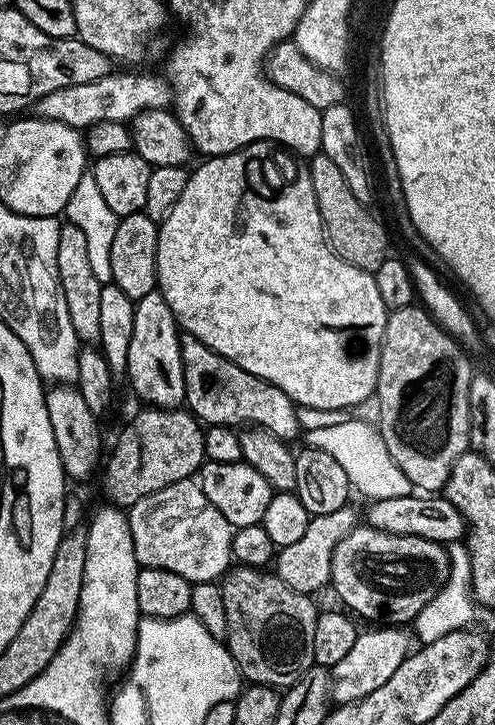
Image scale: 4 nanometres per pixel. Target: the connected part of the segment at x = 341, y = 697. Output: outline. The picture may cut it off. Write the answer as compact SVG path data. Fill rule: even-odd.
M380 626L378 630L361 631L352 649L331 667L333 677L331 699L337 704L348 704L350 701L368 697L390 680L394 671L410 654L411 633L400 626ZM409 632L409 634L407 633Z

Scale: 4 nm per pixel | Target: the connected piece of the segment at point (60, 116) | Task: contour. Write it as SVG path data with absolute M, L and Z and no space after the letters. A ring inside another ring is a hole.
M110 70L102 78L98 78L89 84L75 84L66 86L62 90L54 90L46 94L42 99L37 100L34 105L34 112L41 120L60 120L66 126L87 130L98 122L118 122L124 124L130 122L137 113L147 108L168 108L172 104L172 93L167 79L156 76L143 76L140 70L124 70L128 72L116 72Z

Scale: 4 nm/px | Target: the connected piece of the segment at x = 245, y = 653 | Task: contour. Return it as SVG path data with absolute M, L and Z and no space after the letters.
M236 566L223 577L219 585L222 600L226 608L226 647L232 655L232 661L239 668L241 677L249 685L263 686L272 689L272 672L260 664L260 630L262 626L272 618L272 614L292 614L292 616L317 616L318 606L311 595L304 595L292 590L279 577L268 570L249 568L247 566Z

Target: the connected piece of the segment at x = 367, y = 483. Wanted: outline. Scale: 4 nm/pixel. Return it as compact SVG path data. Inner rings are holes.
M358 418L336 420L333 424L324 424L321 428L306 432L303 433L303 443L314 450L326 450L326 454L330 454L330 458L334 458L334 462L338 462L338 466L345 471L349 487L364 496L363 499L379 500L382 492L392 497L413 495L412 483L390 458L385 440L375 423L370 424Z

